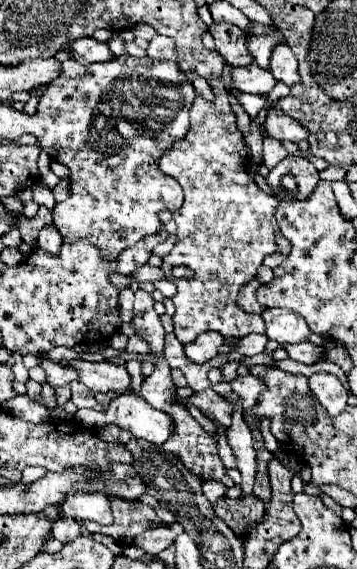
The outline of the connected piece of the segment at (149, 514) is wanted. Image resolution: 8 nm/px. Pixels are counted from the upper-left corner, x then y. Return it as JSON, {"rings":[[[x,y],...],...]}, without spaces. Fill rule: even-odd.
{"rings":[[[110,499],[110,501],[114,511],[114,523],[100,525],[93,521],[83,521],[80,524],[84,533],[110,535],[116,543],[130,545],[132,539],[138,537],[142,531],[146,531],[150,525],[162,525],[152,507],[146,507],[142,503],[130,505],[124,499]]]}

